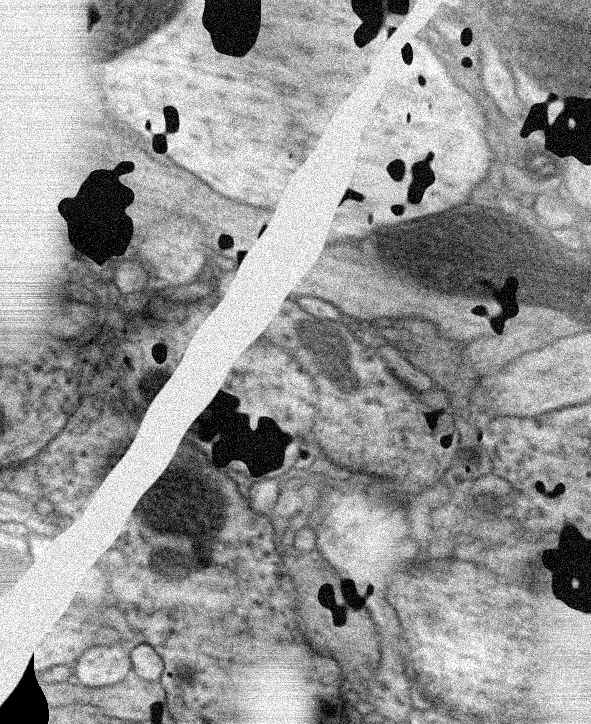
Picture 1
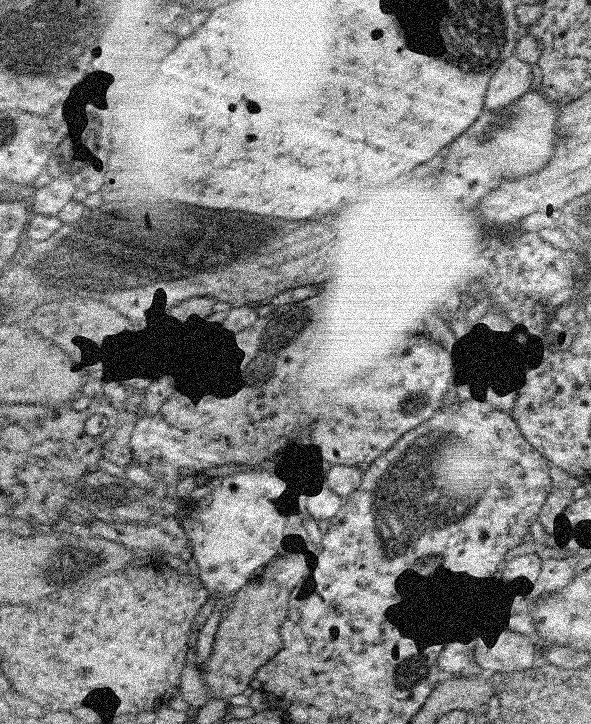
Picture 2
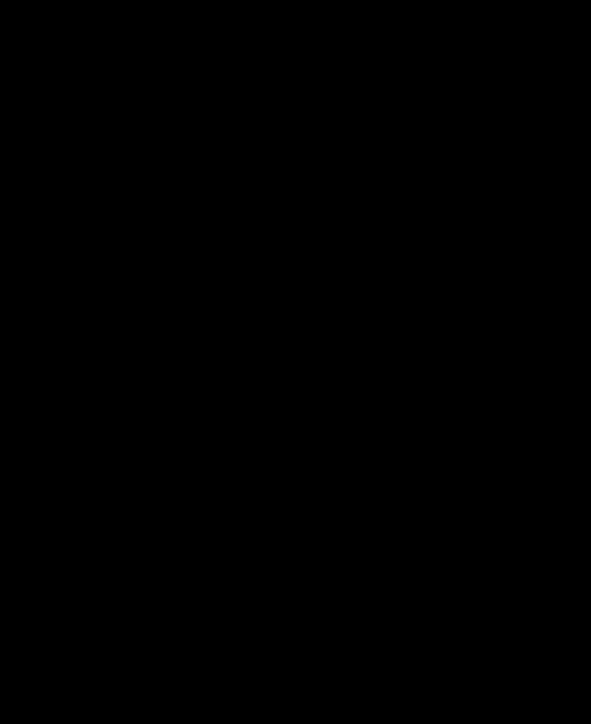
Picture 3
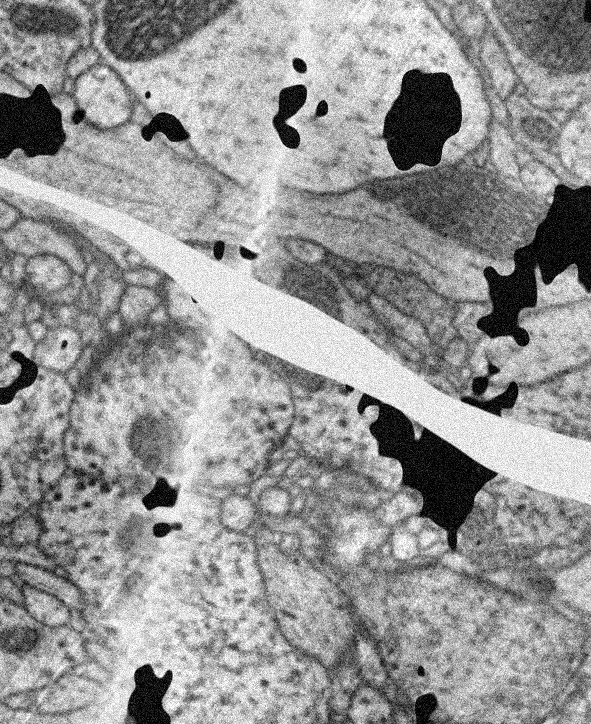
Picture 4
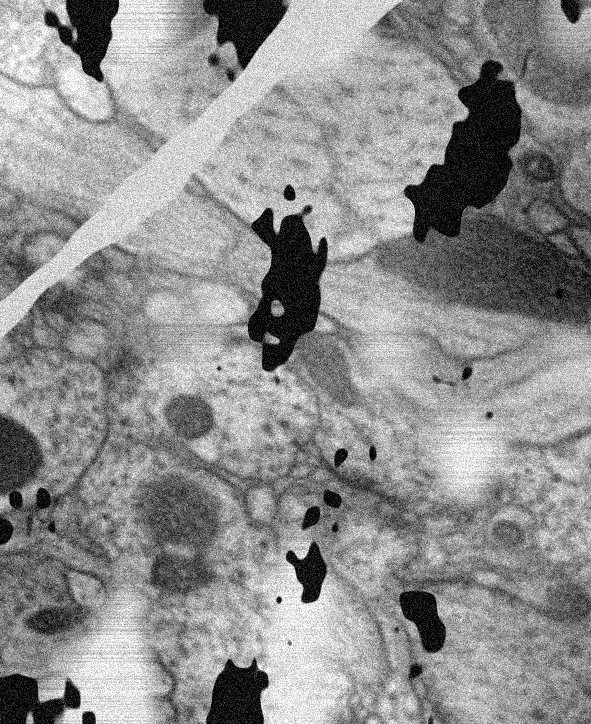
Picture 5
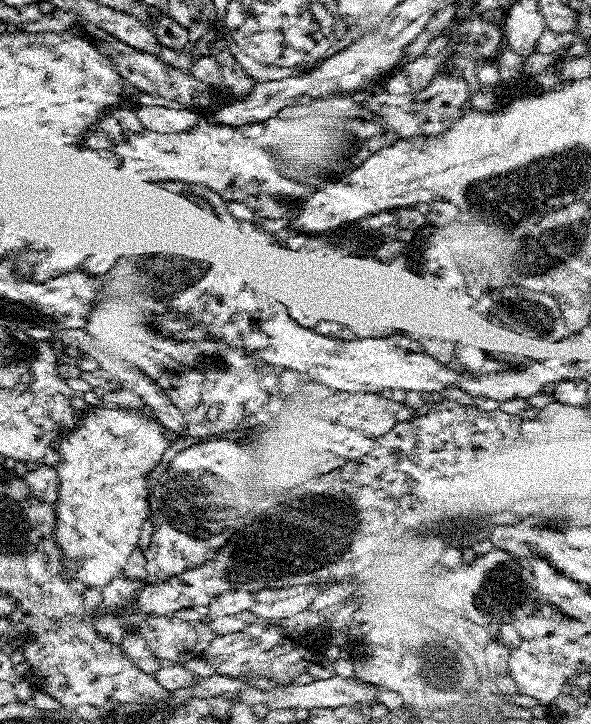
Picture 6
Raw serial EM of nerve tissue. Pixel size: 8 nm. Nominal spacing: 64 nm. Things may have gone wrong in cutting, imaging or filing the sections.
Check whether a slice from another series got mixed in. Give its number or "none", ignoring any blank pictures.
6

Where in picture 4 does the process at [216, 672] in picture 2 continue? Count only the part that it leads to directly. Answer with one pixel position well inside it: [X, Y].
[312, 614]

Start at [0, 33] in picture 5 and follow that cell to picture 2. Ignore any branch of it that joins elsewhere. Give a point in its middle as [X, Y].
[581, 46]

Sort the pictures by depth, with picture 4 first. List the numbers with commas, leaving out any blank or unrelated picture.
4, 5, 1, 2

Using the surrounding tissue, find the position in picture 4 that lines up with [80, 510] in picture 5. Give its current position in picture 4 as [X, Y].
[38, 534]

